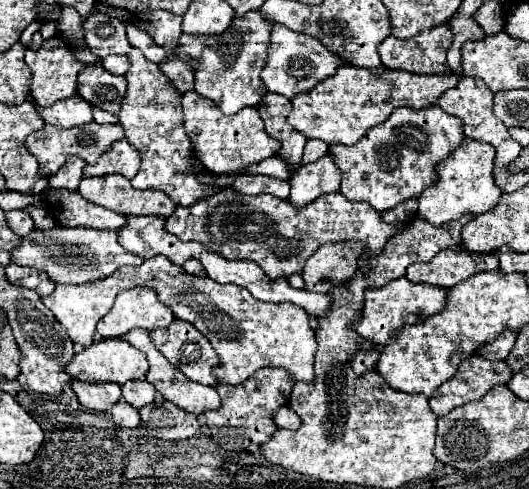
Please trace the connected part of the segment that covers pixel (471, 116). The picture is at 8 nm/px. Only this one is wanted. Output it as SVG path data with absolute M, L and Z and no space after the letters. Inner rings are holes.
M462 75L458 79L458 85L444 91L440 97L438 97L438 107L444 109L446 113L454 115L454 117L460 117L462 123L464 123L464 133L466 137L470 139L476 139L476 141L482 141L484 137L484 143L490 143L494 149L496 149L496 155L502 155L502 137L510 135L508 129L504 127L504 123L500 123L494 113L492 113L492 99L494 99L494 93L486 87L486 83L478 77L466 77Z

